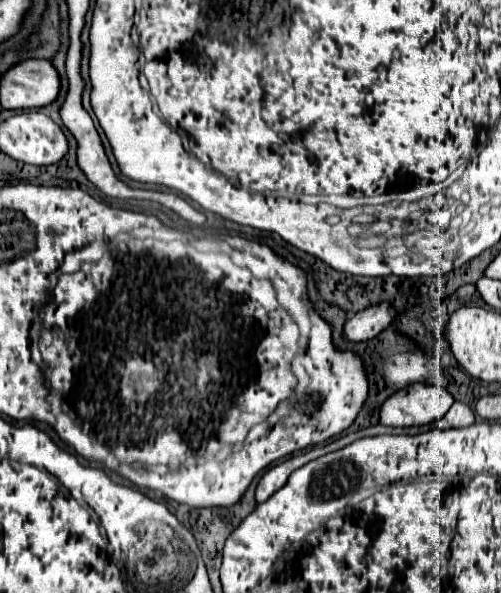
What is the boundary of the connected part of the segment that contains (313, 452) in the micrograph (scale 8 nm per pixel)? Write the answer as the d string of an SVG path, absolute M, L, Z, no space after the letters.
M377 424L377 426L371 426L371 428L363 428L363 430L359 430L359 432L345 434L345 436L341 436L339 440L333 440L333 442L329 442L329 444L315 446L315 448L311 448L311 450L305 452L305 454L291 456L291 458L287 458L287 460L283 460L283 462L271 466L271 468L261 476L261 480L259 480L259 484L257 484L257 492L255 492L257 502L265 502L273 492L277 492L281 486L285 486L287 478L289 478L297 468L305 466L309 460L315 460L315 458L319 458L319 456L323 456L323 454L329 454L329 452L335 452L335 450L339 450L339 448L343 448L343 446L347 446L347 444L351 444L351 442L363 438L363 436L409 434L409 432L411 432L411 428L387 428L387 426L383 426L383 424Z

